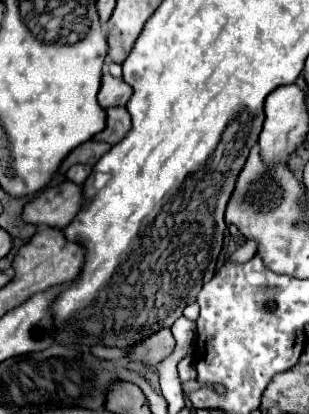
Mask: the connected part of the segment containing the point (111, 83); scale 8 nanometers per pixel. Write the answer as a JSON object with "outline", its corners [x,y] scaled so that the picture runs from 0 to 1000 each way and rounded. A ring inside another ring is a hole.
{"outline":[[[337,176],[330,205],[324,205],[324,220],[317,220],[324,258],[337,258],[337,263],[382,258],[382,254],[401,258],[421,234],[427,234],[427,210],[414,200],[362,186],[356,176]]]}

